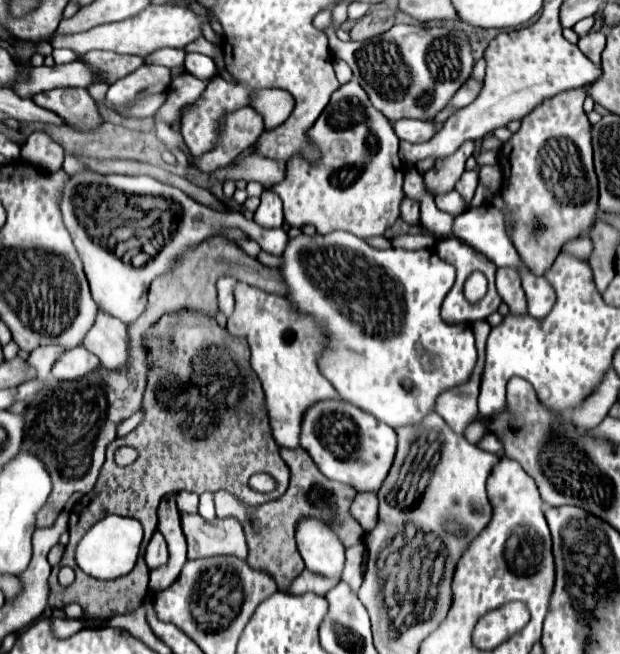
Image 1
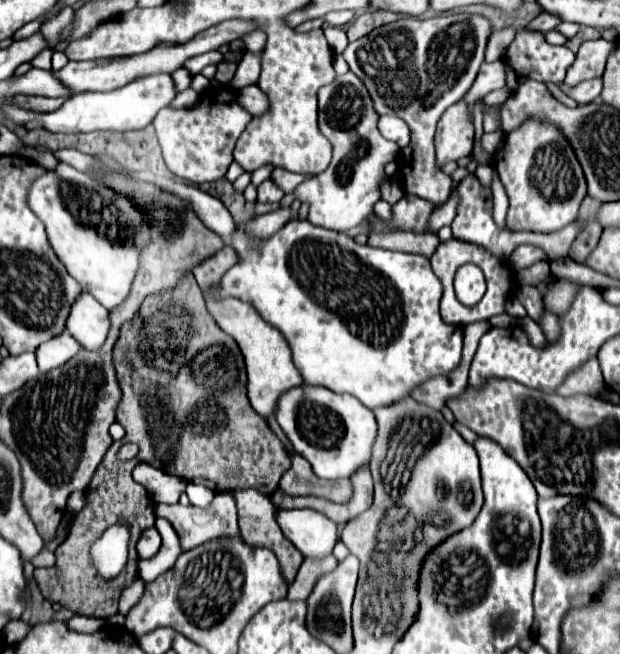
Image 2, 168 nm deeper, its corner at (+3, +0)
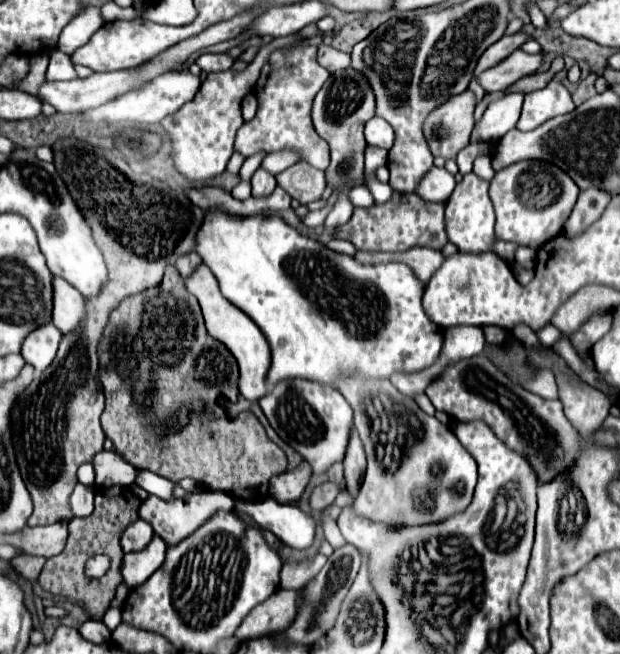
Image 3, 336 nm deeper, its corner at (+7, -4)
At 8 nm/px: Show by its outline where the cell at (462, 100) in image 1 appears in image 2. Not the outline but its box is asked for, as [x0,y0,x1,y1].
[463,60,505,104]

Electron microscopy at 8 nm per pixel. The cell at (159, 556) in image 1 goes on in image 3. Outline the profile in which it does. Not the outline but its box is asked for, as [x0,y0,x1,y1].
[121,520,153,552]

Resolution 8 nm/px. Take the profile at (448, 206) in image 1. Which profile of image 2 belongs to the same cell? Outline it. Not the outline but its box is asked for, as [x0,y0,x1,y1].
[343,14,491,206]

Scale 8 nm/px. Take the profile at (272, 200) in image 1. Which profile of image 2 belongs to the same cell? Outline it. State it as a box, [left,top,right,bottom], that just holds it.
[257,180,285,204]

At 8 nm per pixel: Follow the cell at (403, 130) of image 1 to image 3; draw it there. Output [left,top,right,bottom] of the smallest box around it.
[365,116,395,150]

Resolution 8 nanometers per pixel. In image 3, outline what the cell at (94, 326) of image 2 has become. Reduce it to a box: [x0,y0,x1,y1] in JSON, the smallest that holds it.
[53,278,85,334]

